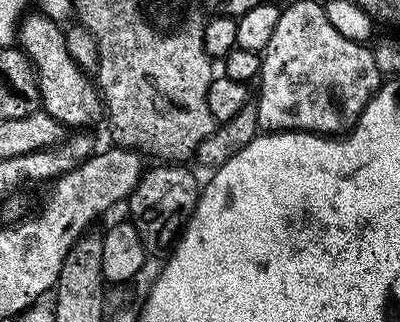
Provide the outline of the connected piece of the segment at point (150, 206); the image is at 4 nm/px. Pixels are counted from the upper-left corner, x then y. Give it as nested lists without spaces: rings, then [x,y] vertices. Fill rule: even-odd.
[[[161,162],[158,165],[158,168],[150,167],[142,174],[141,181],[127,201],[128,219],[135,226],[150,257],[164,257],[167,250],[172,249],[185,223],[191,218],[202,190],[202,185],[197,184],[196,178],[180,163]]]

